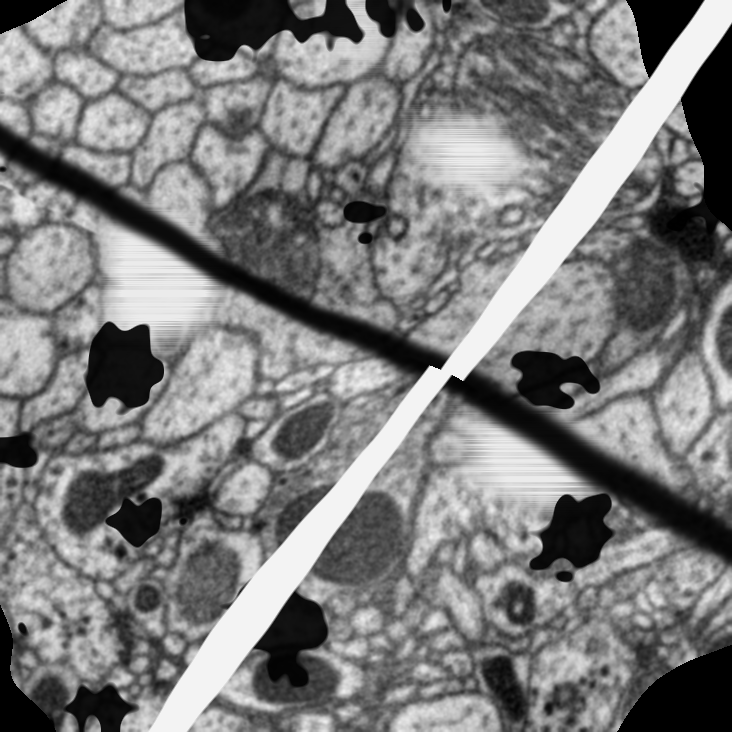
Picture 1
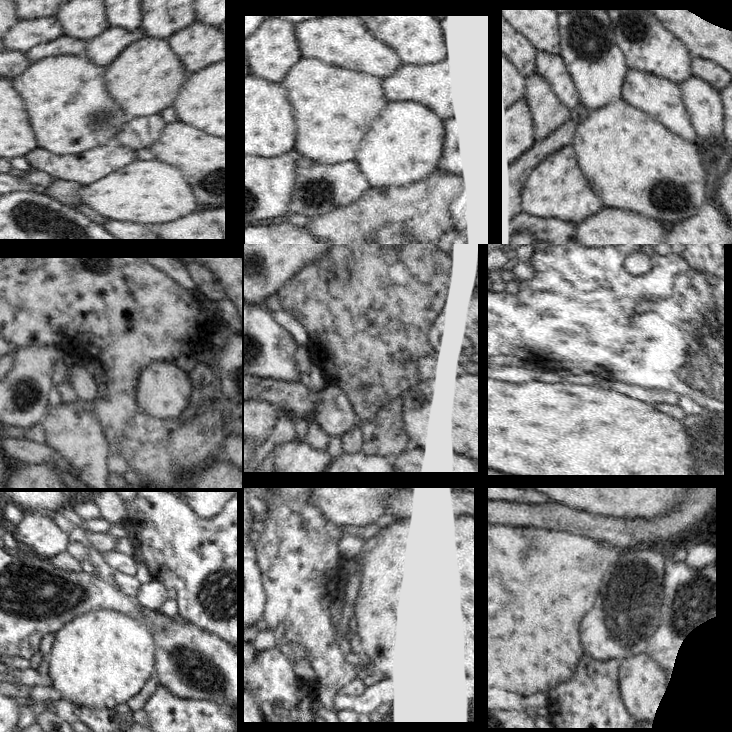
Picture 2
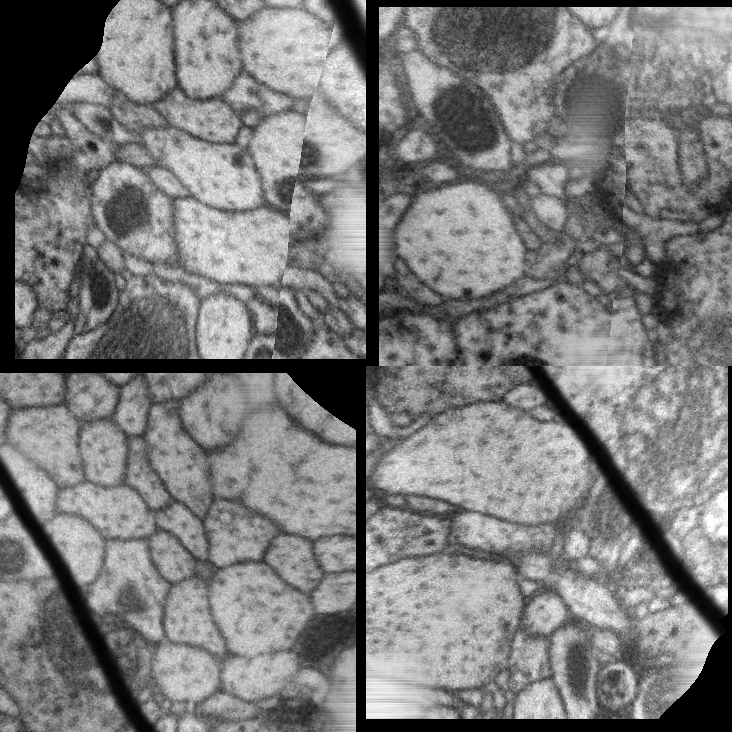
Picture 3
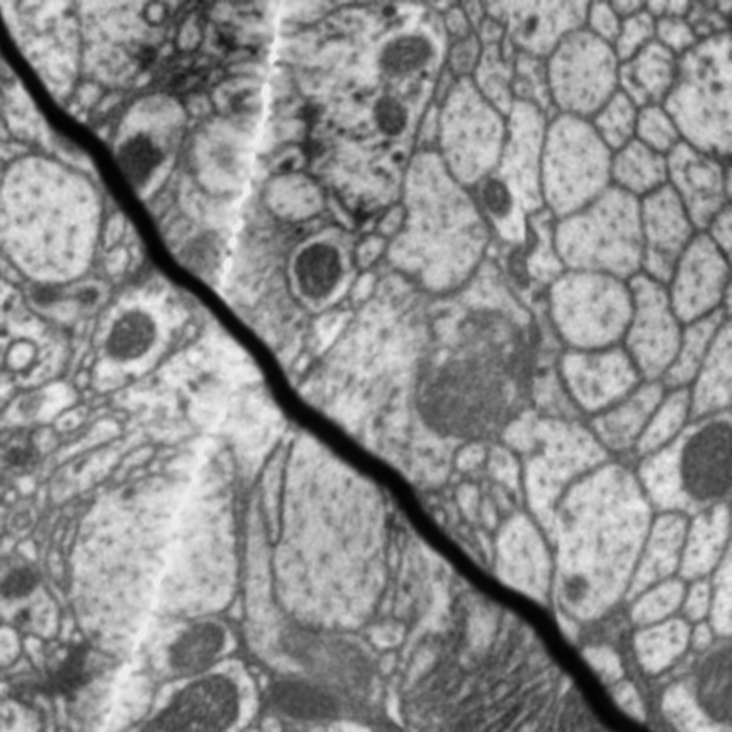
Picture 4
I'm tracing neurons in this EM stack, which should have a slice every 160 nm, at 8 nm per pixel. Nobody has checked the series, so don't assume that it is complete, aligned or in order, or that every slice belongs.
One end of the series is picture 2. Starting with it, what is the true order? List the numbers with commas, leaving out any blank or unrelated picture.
2, 4, 1, 3

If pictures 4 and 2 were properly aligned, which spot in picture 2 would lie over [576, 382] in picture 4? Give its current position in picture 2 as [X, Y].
[452, 164]

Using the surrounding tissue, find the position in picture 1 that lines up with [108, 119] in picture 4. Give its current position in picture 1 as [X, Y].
[264, 721]

